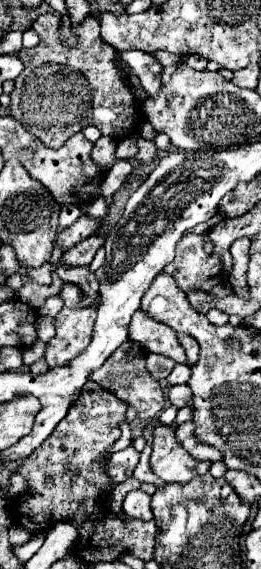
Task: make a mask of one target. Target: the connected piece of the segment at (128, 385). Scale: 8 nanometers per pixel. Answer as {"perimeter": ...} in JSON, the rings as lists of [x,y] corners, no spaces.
{"perimeter":[[[132,340],[124,342],[96,372],[92,372],[90,380],[96,382],[96,384],[100,384],[100,388],[112,392],[120,400],[128,402],[132,408],[136,408],[140,420],[148,422],[148,420],[156,418],[160,410],[164,410],[162,386],[146,370],[146,352],[144,352],[144,348],[140,348],[140,344],[136,344]]]}

